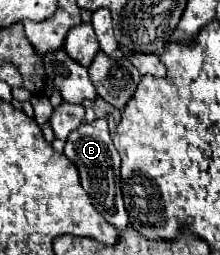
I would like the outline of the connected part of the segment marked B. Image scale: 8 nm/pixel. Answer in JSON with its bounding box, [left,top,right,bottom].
[64,119,128,231]

